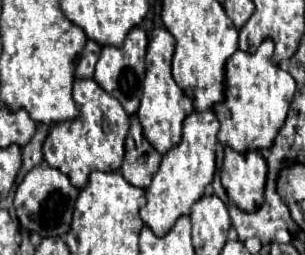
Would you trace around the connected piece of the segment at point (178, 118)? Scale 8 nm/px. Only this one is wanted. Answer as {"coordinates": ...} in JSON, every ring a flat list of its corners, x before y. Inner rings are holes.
{"coordinates":[[158,27,150,35,150,43,146,49,146,79,144,79,144,97,138,109,138,119,144,129,144,137,160,151,166,153,176,141,180,141,182,121,188,113,194,111,194,101,188,97,172,77,170,63,174,53,174,37,164,27]]}

